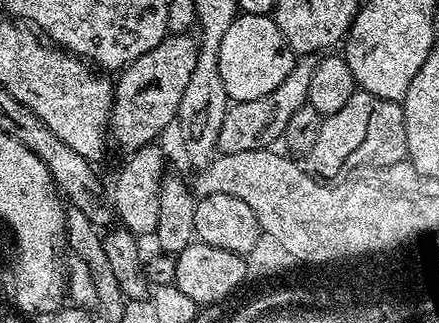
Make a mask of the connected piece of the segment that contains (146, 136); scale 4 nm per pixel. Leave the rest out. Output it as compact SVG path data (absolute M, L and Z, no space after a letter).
M175 33L165 36L165 39L156 46L154 49L150 49L150 53L142 53L142 57L138 57L133 63L128 64L127 67L123 68L119 72L118 78L114 85L114 110L112 112L112 117L110 120L110 135L116 138L116 143L121 147L122 150L127 151L127 153L136 152L138 149L149 146L153 141L156 141L156 138L167 129L168 126L175 124L177 122L176 110L178 105L182 101L182 93L186 93L186 85L190 85L190 77L194 74L194 67L198 61L199 50L197 40L192 36L188 35L175 35Z

